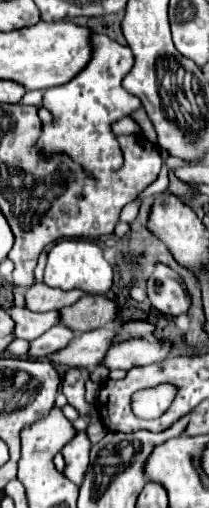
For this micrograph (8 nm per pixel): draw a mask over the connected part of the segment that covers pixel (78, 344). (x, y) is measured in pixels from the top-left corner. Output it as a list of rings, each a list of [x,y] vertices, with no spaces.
[[[102,327],[78,333],[66,347],[50,353],[46,359],[50,363],[58,363],[64,367],[92,369],[106,355],[106,349],[110,347],[110,339],[114,337],[114,333],[116,333],[114,327]]]

